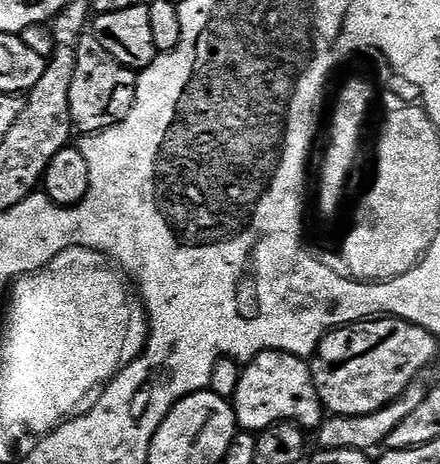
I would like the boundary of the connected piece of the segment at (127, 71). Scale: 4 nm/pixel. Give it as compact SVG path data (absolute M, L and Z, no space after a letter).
M92 34L80 38L77 50L76 75L72 77L72 86L68 90L71 125L77 131L79 128L79 133L93 134L124 122L128 110L132 110L132 102L136 102L138 72L116 62L116 58L112 58Z

